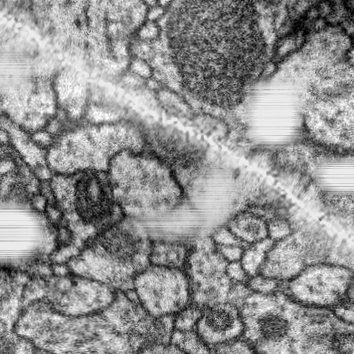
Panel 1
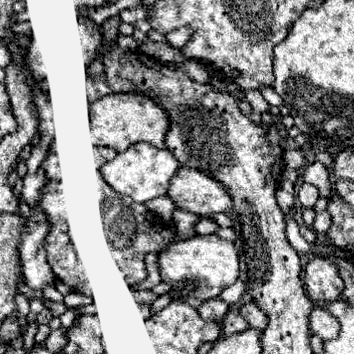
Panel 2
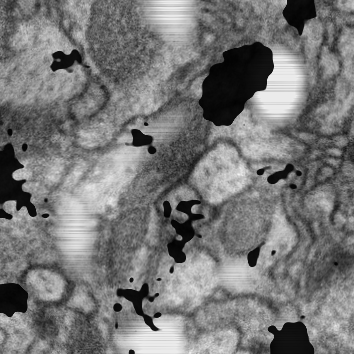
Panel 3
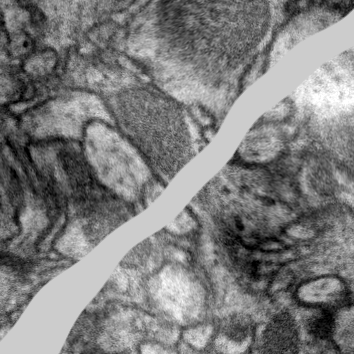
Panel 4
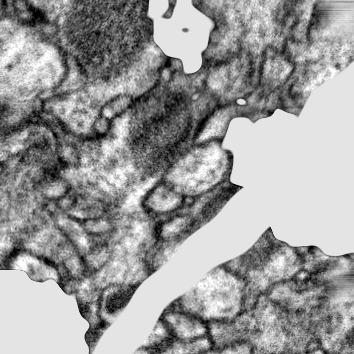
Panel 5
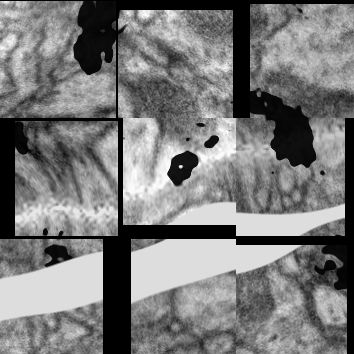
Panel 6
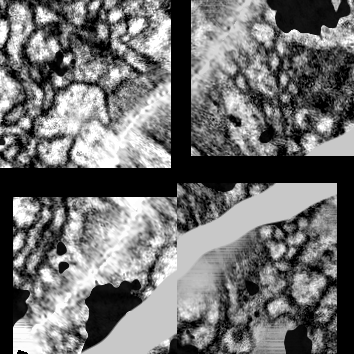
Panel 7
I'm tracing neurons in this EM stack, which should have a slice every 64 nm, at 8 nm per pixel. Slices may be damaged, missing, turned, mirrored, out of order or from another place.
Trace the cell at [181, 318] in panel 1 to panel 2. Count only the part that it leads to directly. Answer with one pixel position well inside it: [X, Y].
[214, 310]

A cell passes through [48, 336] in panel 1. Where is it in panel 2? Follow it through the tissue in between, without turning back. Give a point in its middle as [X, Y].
[88, 336]

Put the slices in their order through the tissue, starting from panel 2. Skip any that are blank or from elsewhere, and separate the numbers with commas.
2, 6, 7, 3, 4, 5, 1

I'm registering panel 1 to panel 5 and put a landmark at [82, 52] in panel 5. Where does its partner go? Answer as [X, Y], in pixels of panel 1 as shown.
[250, 73]

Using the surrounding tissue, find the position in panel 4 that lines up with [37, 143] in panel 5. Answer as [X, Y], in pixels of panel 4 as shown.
[323, 187]

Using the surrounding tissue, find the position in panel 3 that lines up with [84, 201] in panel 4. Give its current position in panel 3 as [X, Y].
[263, 201]

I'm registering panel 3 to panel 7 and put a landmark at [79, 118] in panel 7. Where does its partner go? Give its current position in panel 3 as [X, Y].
[239, 140]

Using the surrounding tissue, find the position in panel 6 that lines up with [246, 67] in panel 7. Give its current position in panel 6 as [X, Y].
[224, 102]

